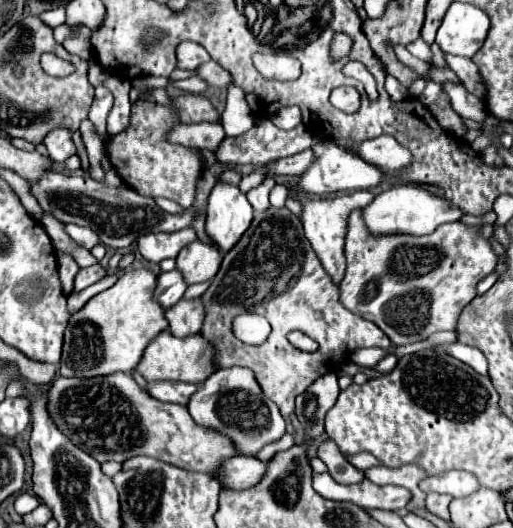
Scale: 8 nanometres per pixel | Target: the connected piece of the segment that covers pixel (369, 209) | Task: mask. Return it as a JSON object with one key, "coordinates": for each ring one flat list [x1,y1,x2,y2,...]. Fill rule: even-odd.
{"coordinates":[[393,185,363,207,363,221,371,235,429,235,439,225,457,221,461,215,463,213,451,207,445,197,433,195,415,185]]}

